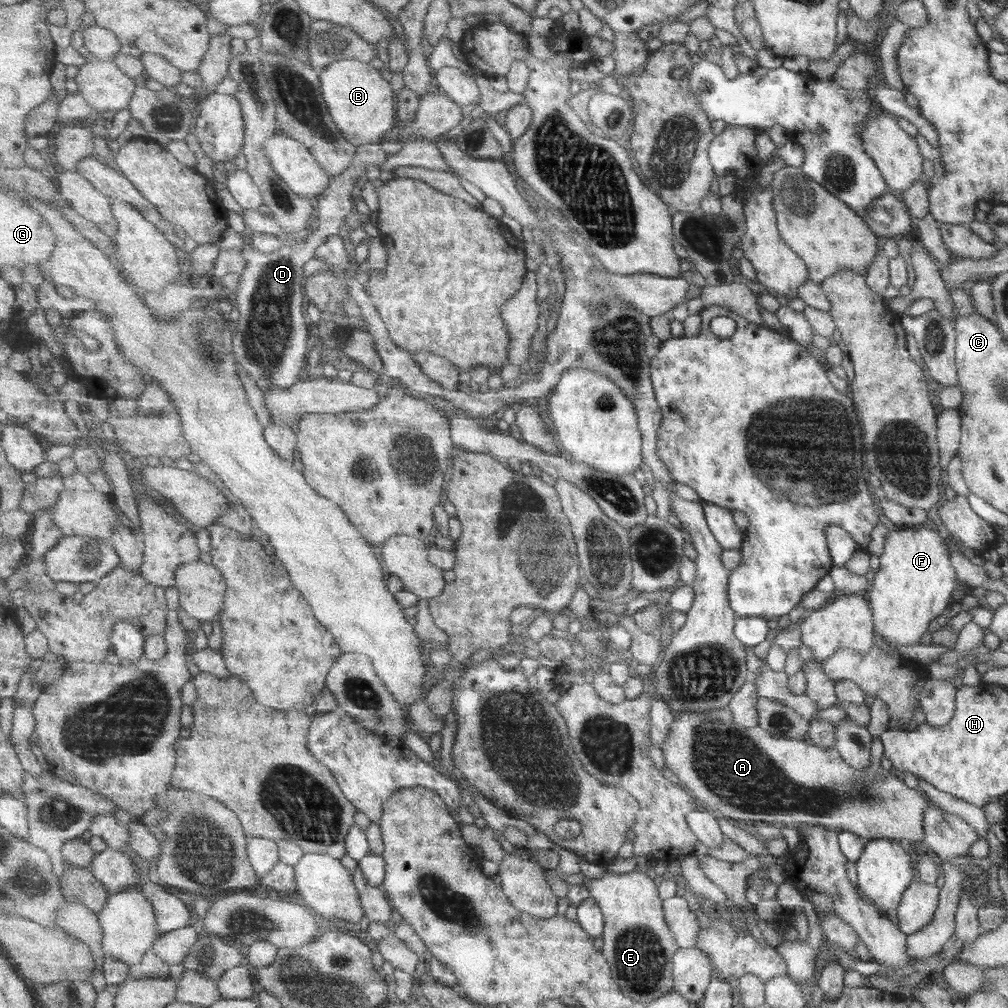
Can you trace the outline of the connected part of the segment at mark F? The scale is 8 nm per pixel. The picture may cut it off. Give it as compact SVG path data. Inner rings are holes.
M911 526L906 530L891 530L884 541L879 558L879 568L875 572L871 585L867 588L868 605L872 612L873 632L883 638L891 647L917 644L927 632L929 623L949 606L950 596L956 588L956 575L949 564L947 550L951 546L935 532L921 526Z

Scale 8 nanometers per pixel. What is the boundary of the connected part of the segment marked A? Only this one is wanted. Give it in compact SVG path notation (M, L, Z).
M725 706L677 716L661 750L665 771L702 802L704 809L716 816L745 820L748 824L781 823L795 829L799 824L817 824L836 833L852 832L865 841L903 839L922 849L923 811L930 803L918 788L908 788L903 781L879 766L880 740L873 737L870 745L871 763L863 770L855 770L839 756L834 747L821 748L807 740L773 738L759 726L751 729L740 727L733 722L732 711Z

